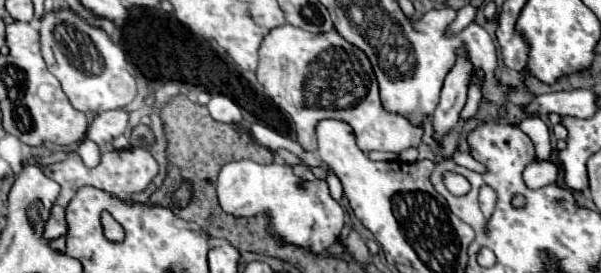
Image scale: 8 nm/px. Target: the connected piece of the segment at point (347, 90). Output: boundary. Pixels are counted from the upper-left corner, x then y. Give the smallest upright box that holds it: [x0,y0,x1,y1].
[255,24,423,154]

